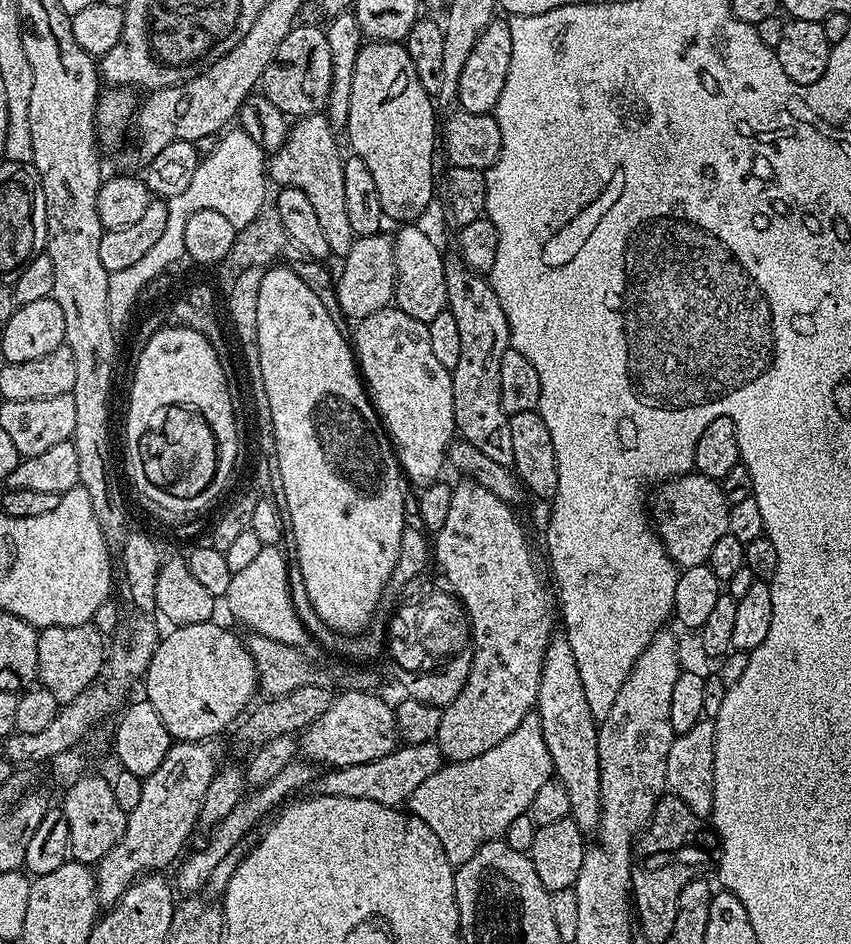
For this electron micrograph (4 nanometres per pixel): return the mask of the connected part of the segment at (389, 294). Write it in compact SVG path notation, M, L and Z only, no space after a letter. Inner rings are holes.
M377 234L353 239L350 250L342 257L344 264L335 277L338 306L352 322L370 318L378 310L389 307L396 295L396 267L394 266L393 237Z

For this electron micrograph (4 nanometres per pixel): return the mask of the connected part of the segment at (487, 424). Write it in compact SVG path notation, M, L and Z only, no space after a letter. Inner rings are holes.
M459 254L445 255L444 269L448 287L447 311L454 314L458 338L462 338L458 366L450 370L456 432L492 461L511 466L514 449L510 439L510 422L502 410L498 394L498 369L502 366L502 354L506 354L510 346L506 314L502 314L500 300L494 294L491 283L481 273L467 268Z

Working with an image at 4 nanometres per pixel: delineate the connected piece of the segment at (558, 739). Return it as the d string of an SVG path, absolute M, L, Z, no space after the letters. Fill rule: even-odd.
M563 634L553 635L544 651L534 710L542 722L542 738L546 738L546 750L550 750L555 779L566 786L570 797L570 818L580 832L595 833L600 826L598 721L590 714L586 694L582 691L582 678L578 675L578 662L574 662L574 650L570 650L570 642Z

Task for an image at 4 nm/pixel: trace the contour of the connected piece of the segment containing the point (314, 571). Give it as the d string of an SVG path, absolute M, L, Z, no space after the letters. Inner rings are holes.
M272 266L264 272L262 282L258 286L258 330L256 331L256 345L258 346L258 358L262 366L262 381L266 388L266 399L269 402L272 426L270 440L276 444L274 459L278 466L278 474L282 478L283 507L286 509L286 524L290 529L291 543L296 546L298 566L302 570L302 582L306 586L306 598L310 598L310 606L337 634L359 634L372 622L377 615L376 608L384 596L384 587L392 576L394 566L398 562L398 546L402 542L402 530L406 526L404 520L404 484L406 477L400 460L396 456L396 450L384 431L380 417L376 409L372 407L371 399L366 391L366 385L358 371L358 361L354 355L353 345L340 333L341 325L326 310L324 298L319 292L310 290L302 278L298 278L295 267L280 268Z

